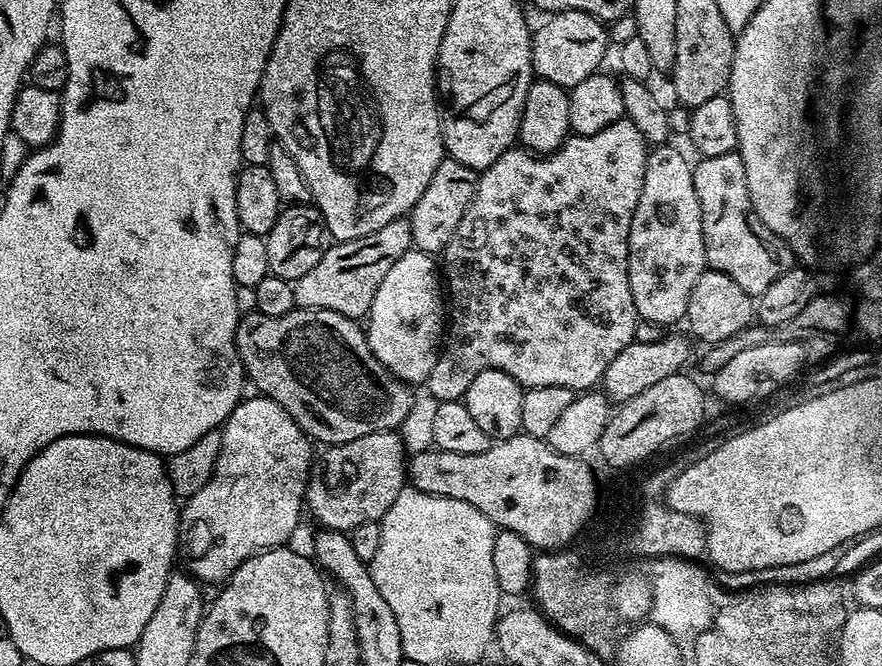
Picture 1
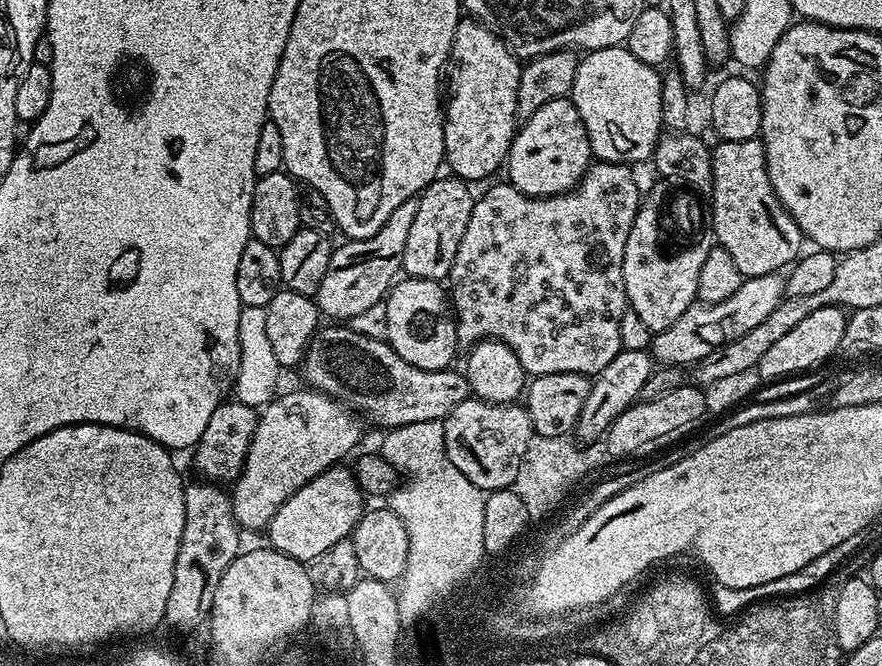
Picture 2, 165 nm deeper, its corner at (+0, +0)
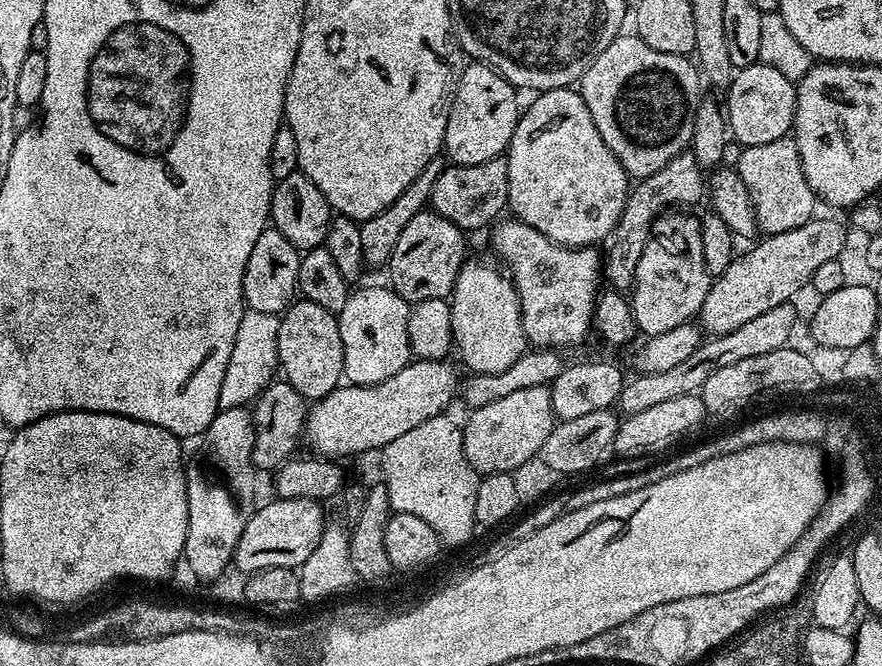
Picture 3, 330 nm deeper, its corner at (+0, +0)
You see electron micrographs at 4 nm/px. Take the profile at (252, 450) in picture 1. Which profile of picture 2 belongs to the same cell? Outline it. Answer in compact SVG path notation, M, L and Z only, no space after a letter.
M303 391L288 392L285 396L284 393L277 395L276 399L265 404L259 413L256 429L244 459L244 468L234 481L233 488L236 489L231 489L230 492L232 513L241 529L267 529L274 514L278 514L278 506L282 506L282 502L286 502L286 498L290 498L298 490L302 490L302 486L306 486L306 482L318 478L318 474L322 474L327 468L337 467L343 461L340 460L343 456L350 455L349 457L351 457L357 451L355 448L356 443L360 440L361 417L345 408L340 401L331 400L325 392Z

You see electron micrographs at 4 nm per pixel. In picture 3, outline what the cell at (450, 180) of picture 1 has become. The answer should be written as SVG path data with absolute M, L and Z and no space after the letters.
M425 210L410 218L406 230L394 242L394 250L386 265L387 283L412 306L427 300L443 300L451 297L452 288L464 265L464 237L466 232L452 221L439 216L433 210Z

